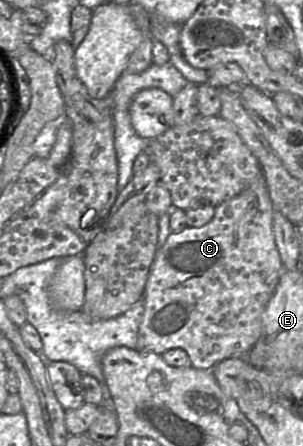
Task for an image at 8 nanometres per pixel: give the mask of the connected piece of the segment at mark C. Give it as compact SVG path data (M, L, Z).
M261 174L258 180L252 183L249 188L245 189L235 197L217 205L212 219L205 225L200 227L186 226L179 232L171 232L163 246L158 249L155 260L152 263L148 274L144 291L144 313L139 326L136 347L139 352L153 352L162 355L169 349L182 348L188 353L192 367L199 369L212 369L217 363L224 359L233 356L239 357L250 351L262 335L263 312L275 291L280 276L285 270L273 234L272 223L274 210L275 208L264 176Z

